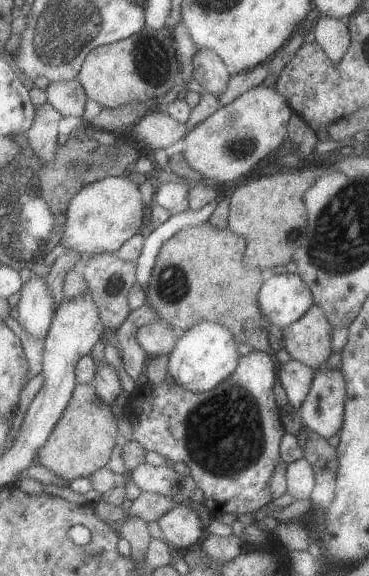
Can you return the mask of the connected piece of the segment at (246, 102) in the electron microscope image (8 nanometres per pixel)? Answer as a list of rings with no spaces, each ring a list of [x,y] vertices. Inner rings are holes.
[[[259,86],[246,90],[233,102],[222,106],[184,137],[184,161],[207,183],[232,182],[247,172],[267,154],[280,148],[287,137],[286,124],[293,114],[291,107],[274,88]]]

